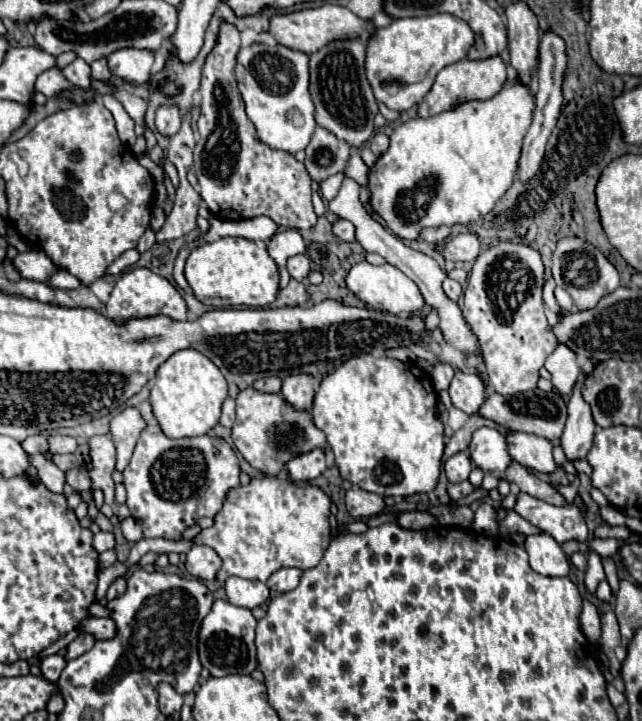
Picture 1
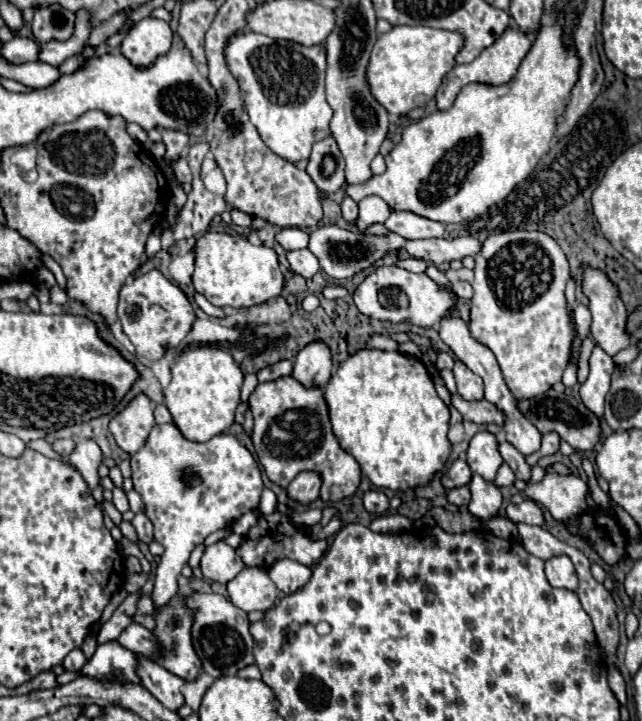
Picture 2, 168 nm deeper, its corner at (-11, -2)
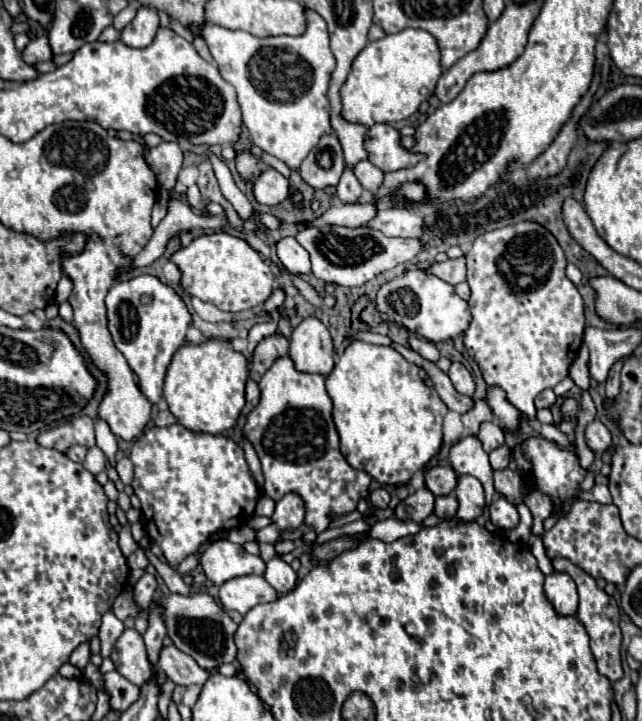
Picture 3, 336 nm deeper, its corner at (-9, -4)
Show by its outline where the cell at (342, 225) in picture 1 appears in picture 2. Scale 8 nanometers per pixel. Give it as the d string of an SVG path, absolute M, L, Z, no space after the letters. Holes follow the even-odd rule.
M344 197L344 201L340 203L340 207L342 207L342 215L344 215L344 219L348 221L348 223L354 223L354 219L358 217L358 205L356 205L356 201L352 199L352 197Z

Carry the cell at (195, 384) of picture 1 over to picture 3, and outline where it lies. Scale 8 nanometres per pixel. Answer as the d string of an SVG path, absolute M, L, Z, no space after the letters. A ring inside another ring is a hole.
M208 339L202 345L182 345L172 357L164 381L164 399L170 413L180 425L194 433L218 435L228 431L244 407L244 385L248 379L246 363L246 357L222 339Z

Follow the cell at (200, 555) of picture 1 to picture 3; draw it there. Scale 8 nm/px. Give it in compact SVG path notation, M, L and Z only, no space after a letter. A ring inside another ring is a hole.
M228 539L212 541L206 553L200 559L200 565L204 569L204 575L214 583L222 585L228 579L240 577L240 575L264 575L264 561L256 555L250 555L242 549L242 545L230 543Z

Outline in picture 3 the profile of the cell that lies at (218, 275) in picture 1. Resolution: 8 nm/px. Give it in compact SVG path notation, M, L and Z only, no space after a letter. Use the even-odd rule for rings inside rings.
M228 233L202 235L188 247L176 251L170 259L180 267L184 291L216 305L220 311L240 313L260 307L274 291L276 277L272 275L270 265L244 239Z

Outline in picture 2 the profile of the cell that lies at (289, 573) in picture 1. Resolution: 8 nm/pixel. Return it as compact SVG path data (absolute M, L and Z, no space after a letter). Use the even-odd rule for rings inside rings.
M288 559L276 561L276 565L270 565L266 571L268 571L270 579L274 581L274 585L286 595L304 587L312 575L310 567L300 565L298 561L288 561Z

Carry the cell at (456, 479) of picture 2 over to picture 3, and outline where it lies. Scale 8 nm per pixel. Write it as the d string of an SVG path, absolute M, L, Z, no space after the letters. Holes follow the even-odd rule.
M438 465L426 471L424 481L434 495L450 495L458 485L458 475L450 465Z

